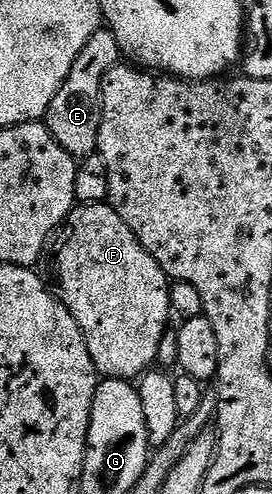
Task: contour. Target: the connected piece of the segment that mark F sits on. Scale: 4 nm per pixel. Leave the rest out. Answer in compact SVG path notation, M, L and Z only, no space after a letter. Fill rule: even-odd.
M110 204L76 205L47 242L42 266L51 293L77 320L103 378L135 380L156 365L161 336L173 318L169 279Z

